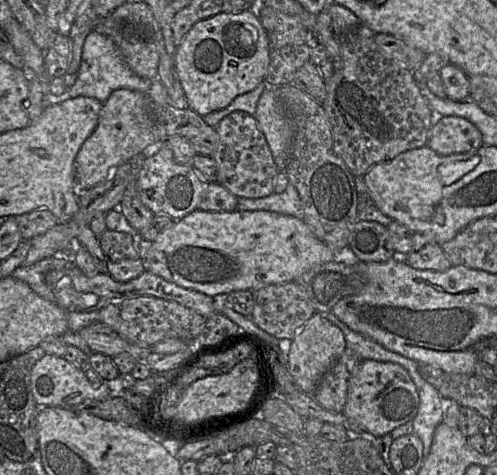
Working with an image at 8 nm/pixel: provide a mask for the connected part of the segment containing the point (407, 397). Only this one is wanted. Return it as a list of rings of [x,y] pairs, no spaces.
[[[364,360],[349,381],[343,414],[348,419],[348,427],[350,425],[358,426],[361,431],[359,435],[380,438],[393,429],[412,421],[417,414],[418,406],[419,395],[416,386],[401,365],[392,362]]]

